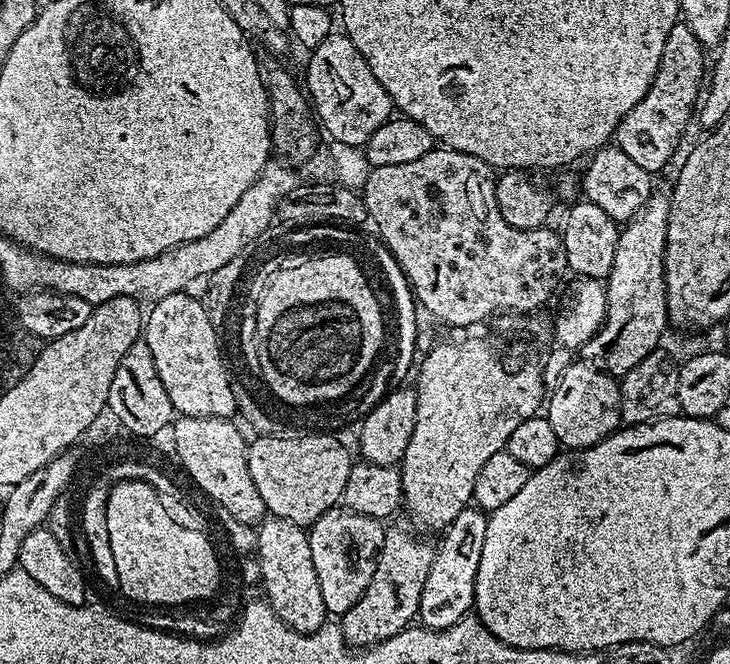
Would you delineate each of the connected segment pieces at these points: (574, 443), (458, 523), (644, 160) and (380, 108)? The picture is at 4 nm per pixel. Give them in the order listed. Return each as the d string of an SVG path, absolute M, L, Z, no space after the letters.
M577 358L560 376L556 389L546 400L546 415L558 442L568 450L589 448L602 442L621 427L620 385L617 377L597 368L595 364Z
M475 506L466 507L439 537L434 562L430 562L430 574L426 574L426 586L422 586L418 620L423 627L437 630L449 628L473 611L478 562L482 562L482 545L486 542L488 517L489 513Z
M683 22L676 23L666 37L666 47L662 49L662 58L658 62L658 74L654 74L654 82L650 90L646 90L646 98L622 118L616 128L614 143L634 161L642 170L659 174L672 160L688 123L694 120L702 89L706 84L706 49L694 38L694 30Z
M331 34L316 48L311 49L308 60L308 86L306 84L306 95L314 109L315 119L319 127L328 131L331 139L338 143L346 143L348 146L361 147L386 121L393 119L394 105L390 94L382 90L382 82L374 78L374 73L362 58L362 54L354 46L354 42L347 34Z

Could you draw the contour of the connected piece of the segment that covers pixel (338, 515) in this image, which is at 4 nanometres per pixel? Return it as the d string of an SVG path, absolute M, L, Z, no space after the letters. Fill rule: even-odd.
M343 506L326 510L326 514L319 516L307 529L318 587L322 589L322 602L326 602L326 610L333 617L343 616L358 598L362 598L362 594L366 594L366 586L370 586L370 578L374 578L374 566L382 550L384 529L381 521Z

